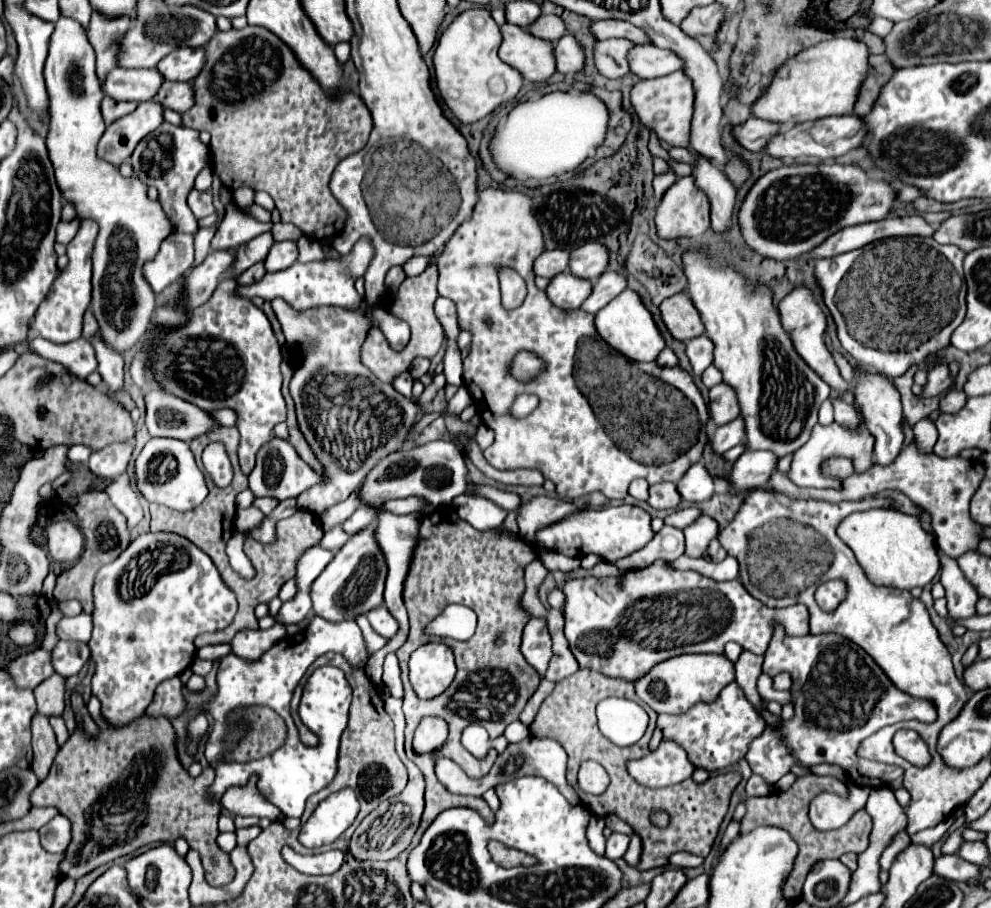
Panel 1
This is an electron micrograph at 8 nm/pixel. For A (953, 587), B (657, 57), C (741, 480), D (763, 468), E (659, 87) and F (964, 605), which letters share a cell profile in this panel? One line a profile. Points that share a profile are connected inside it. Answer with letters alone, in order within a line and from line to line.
A F
B
C D
E

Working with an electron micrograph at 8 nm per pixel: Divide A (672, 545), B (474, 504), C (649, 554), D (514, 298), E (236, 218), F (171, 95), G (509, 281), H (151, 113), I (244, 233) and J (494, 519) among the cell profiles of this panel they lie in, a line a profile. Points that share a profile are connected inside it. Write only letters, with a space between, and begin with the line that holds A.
A C
B J
D G
E I
F
H

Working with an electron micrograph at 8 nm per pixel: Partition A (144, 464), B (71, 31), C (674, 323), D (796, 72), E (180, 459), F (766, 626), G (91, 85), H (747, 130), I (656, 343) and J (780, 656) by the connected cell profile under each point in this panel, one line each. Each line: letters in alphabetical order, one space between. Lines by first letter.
A E
B G
C
D
F
H
I
J

